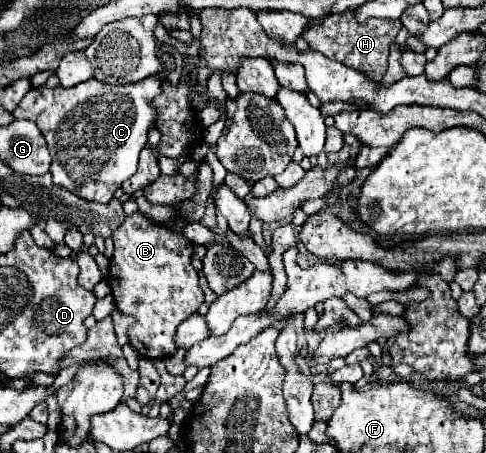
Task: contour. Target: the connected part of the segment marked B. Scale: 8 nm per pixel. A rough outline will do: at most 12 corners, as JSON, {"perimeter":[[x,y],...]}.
{"perimeter":[[143,212],[113,232],[129,344],[171,356],[203,304],[195,246]]}

